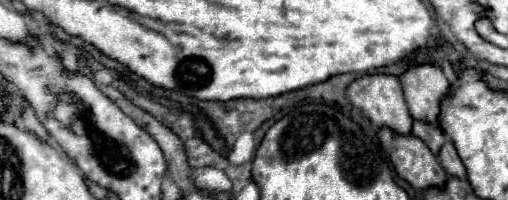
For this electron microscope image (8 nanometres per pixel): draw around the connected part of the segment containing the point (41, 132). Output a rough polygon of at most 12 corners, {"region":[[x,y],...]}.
{"region":[[28,108],[16,120],[20,128],[34,132],[36,136],[48,136],[38,116]]}

